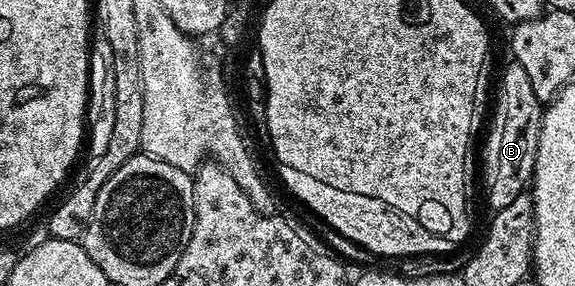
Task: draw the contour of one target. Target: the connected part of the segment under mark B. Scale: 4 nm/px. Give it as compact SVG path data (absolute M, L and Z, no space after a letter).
M515 60L509 61L509 66L500 74L496 107L484 138L484 198L488 201L489 211L514 204L514 200L529 189L536 163L541 113L542 103L534 92L534 84L530 84L530 76L526 76L526 68Z

